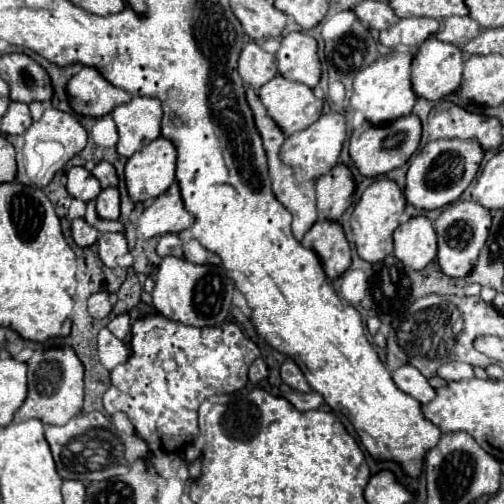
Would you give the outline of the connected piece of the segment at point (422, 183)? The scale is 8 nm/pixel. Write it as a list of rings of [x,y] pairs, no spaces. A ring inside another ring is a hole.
[[[437,139],[429,141],[413,159],[407,171],[405,197],[407,203],[421,211],[431,211],[445,207],[459,199],[459,195],[467,189],[473,177],[479,171],[483,159],[483,149],[477,141],[461,141],[461,139]]]

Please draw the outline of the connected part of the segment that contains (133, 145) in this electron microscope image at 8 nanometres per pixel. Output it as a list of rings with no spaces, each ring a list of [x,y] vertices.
[[[133,97],[129,103],[115,107],[111,117],[119,131],[117,153],[123,157],[131,157],[161,135],[163,107],[159,99]]]

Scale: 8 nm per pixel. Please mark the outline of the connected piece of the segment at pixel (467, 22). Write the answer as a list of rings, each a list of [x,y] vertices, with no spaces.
[[[449,17],[441,21],[441,31],[437,31],[437,39],[463,47],[469,39],[479,33],[479,25],[471,17]]]

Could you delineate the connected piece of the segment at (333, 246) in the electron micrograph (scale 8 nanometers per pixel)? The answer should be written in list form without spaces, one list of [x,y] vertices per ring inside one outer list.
[[[317,221],[301,243],[319,255],[323,271],[331,281],[341,277],[351,265],[351,247],[337,221]]]

